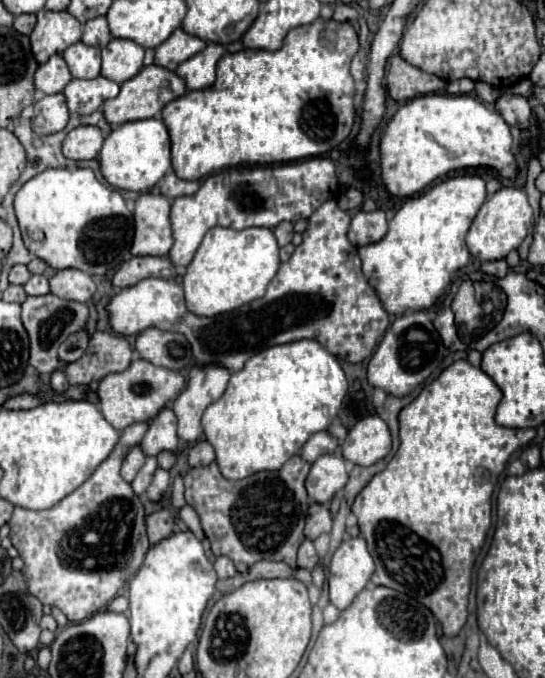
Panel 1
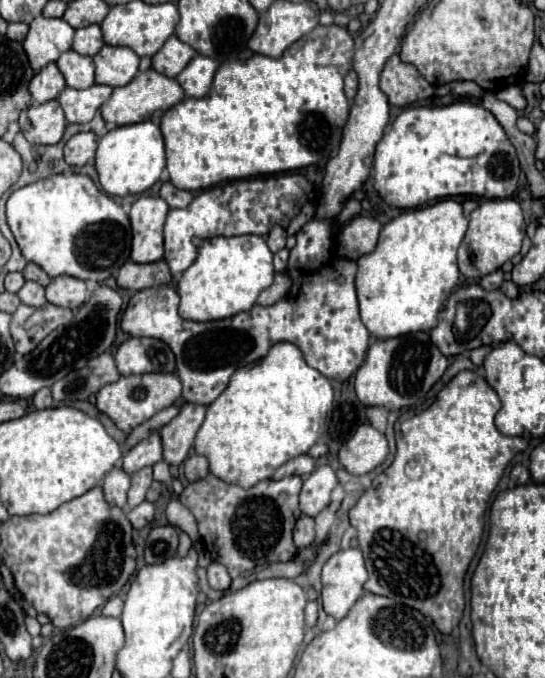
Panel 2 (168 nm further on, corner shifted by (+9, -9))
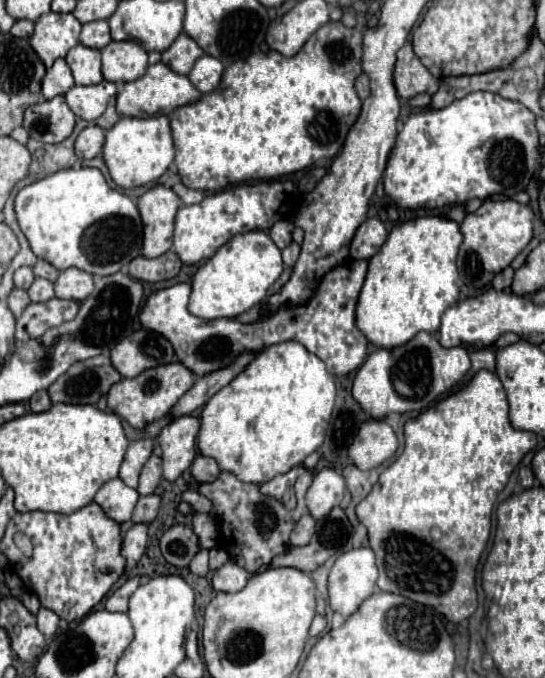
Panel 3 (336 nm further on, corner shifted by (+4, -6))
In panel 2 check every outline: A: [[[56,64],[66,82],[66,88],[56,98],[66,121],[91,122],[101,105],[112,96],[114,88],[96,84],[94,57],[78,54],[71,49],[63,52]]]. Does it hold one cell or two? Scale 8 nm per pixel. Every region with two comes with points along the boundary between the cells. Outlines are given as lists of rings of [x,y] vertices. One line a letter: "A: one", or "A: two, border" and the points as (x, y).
A: two, border (95, 83), (84, 88), (66, 87)

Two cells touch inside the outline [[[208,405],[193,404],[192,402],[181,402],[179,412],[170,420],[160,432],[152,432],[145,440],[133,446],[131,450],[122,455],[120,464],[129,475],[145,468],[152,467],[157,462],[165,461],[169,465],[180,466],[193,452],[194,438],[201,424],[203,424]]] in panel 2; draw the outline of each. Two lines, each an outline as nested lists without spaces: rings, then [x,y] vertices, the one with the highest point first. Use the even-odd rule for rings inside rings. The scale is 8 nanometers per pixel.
[[[181,402],[179,412],[159,434],[163,445],[163,459],[169,465],[180,466],[193,452],[194,438],[203,424],[208,405]]]
[[[152,432],[145,440],[122,455],[120,464],[129,475],[163,461],[163,445],[159,432]]]

